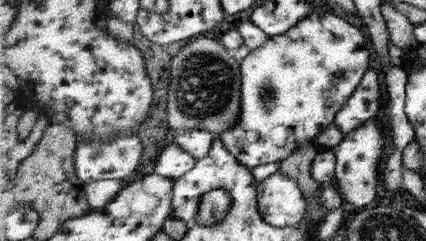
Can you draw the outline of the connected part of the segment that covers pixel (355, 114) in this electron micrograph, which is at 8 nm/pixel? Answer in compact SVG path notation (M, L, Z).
M370 68L361 81L360 87L349 97L344 107L337 113L335 126L342 132L350 133L358 129L370 118L375 117L382 107L382 91L378 73Z

